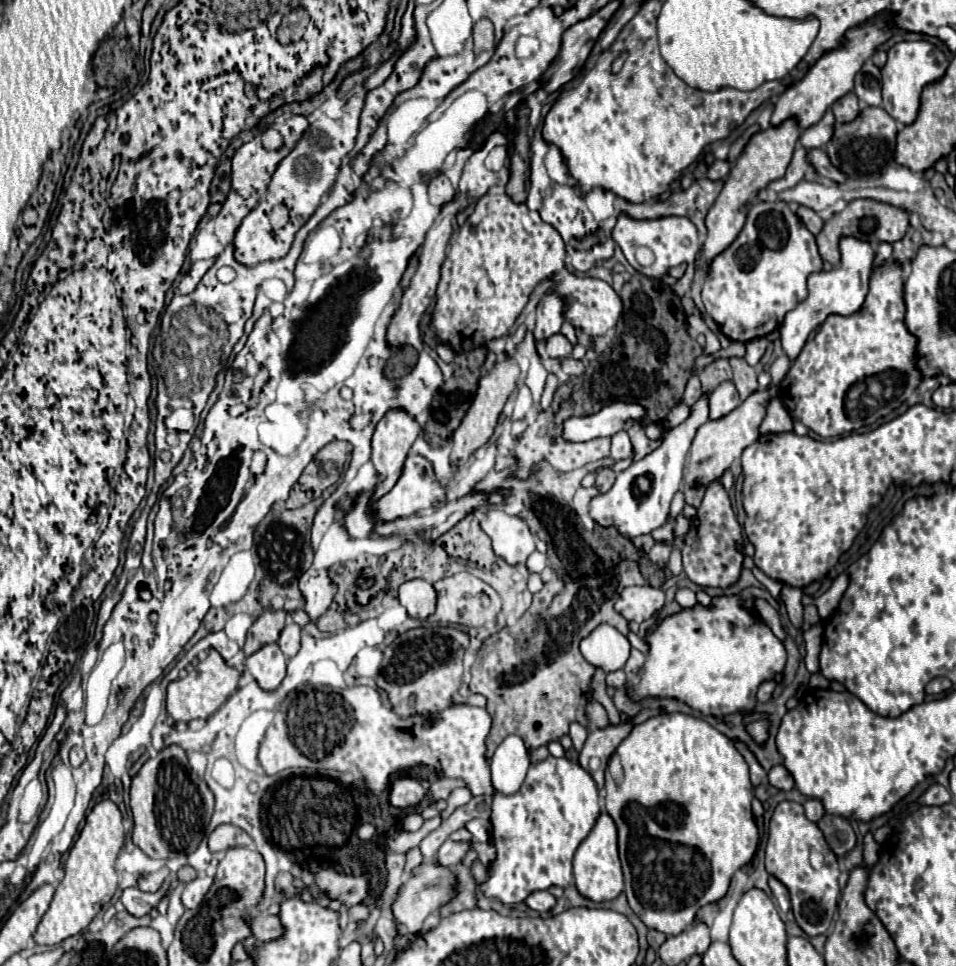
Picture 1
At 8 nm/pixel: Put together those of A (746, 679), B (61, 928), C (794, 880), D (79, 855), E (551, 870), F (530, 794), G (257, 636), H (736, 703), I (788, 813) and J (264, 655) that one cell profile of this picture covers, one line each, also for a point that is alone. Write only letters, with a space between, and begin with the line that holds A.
A H
B D
C I
E F
G
J

